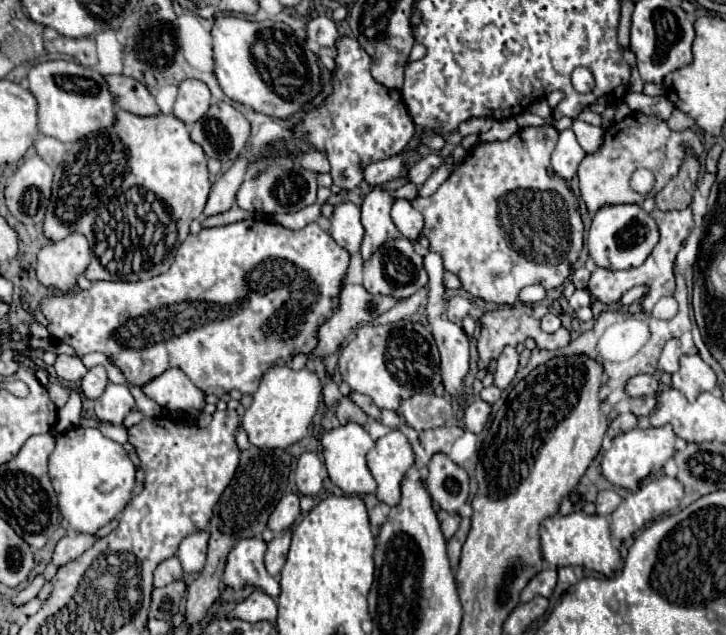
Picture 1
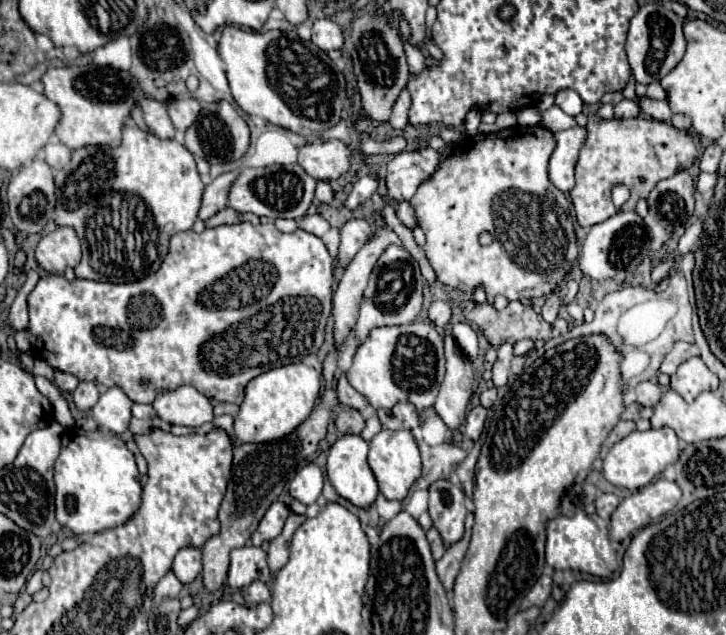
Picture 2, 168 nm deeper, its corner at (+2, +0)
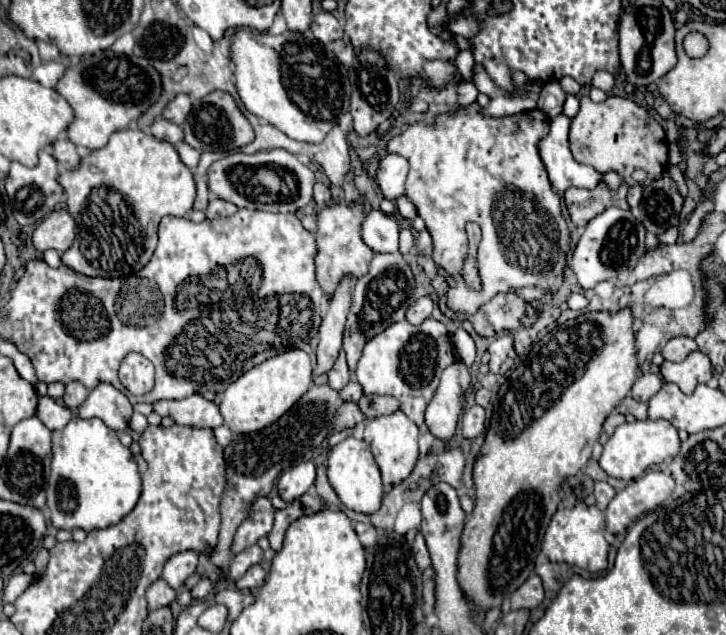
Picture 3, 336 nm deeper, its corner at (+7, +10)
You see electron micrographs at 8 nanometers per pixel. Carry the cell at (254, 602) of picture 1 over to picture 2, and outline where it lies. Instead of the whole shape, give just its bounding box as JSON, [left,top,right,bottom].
[242,581,270,607]

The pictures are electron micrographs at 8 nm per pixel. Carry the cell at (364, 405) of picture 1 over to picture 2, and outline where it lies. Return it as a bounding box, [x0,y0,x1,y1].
[338,375,368,411]

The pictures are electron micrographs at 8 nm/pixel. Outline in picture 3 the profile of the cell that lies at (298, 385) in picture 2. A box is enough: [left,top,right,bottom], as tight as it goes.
[221,349,311,433]

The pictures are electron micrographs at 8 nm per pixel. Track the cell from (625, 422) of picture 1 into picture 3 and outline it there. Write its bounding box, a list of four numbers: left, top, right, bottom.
[603,411,625,435]

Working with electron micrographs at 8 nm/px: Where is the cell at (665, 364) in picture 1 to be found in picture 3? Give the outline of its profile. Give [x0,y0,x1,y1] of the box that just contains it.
[661,337,697,361]

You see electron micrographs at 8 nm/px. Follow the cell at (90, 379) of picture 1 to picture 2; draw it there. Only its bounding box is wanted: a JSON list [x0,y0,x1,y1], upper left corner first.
[74,381,100,411]

